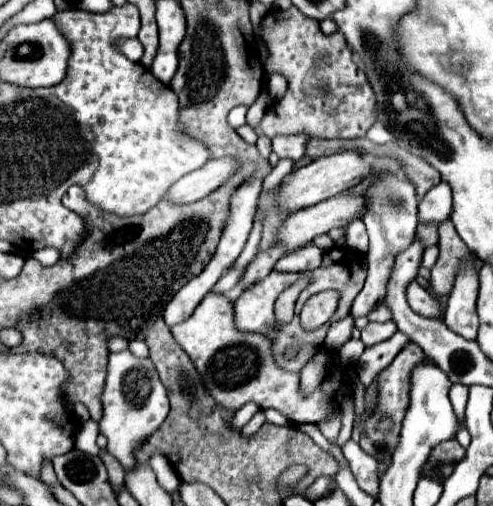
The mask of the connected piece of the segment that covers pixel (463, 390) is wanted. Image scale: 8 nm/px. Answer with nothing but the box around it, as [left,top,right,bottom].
[449,385,467,423]

